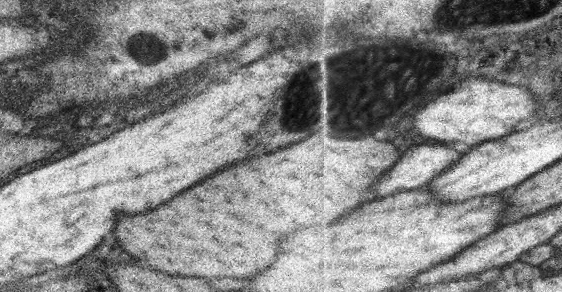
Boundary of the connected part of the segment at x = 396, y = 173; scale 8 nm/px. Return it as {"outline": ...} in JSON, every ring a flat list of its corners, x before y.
{"outline":[[437,141,435,144,421,144,415,146,408,146,407,150,403,153,399,162,387,170,382,176,382,180,379,183,373,184,373,190,369,200,375,200,379,197,388,197,398,193,399,191,408,191,415,189,423,189,427,184,431,183,435,176,445,172,447,168,451,169,451,166,461,158,463,154,449,148,447,144]]}

